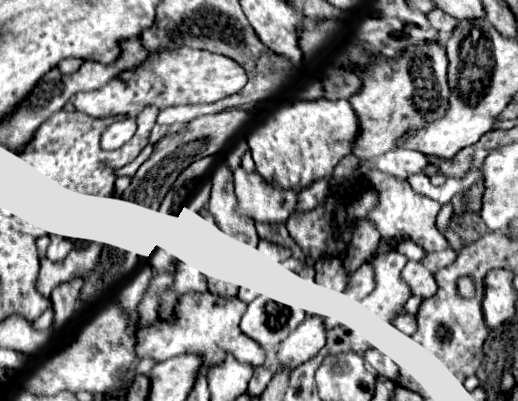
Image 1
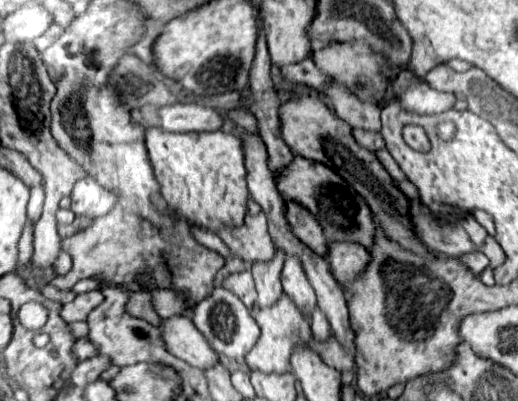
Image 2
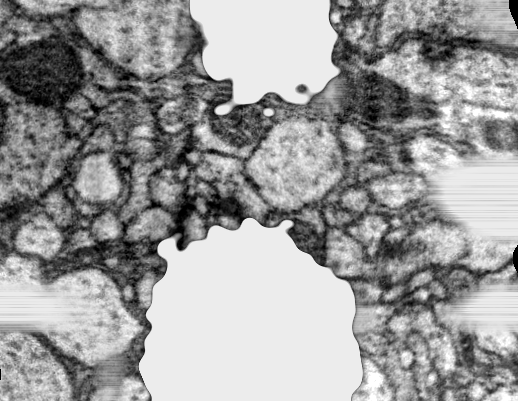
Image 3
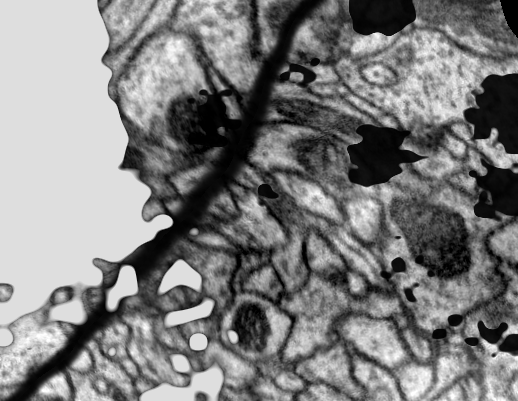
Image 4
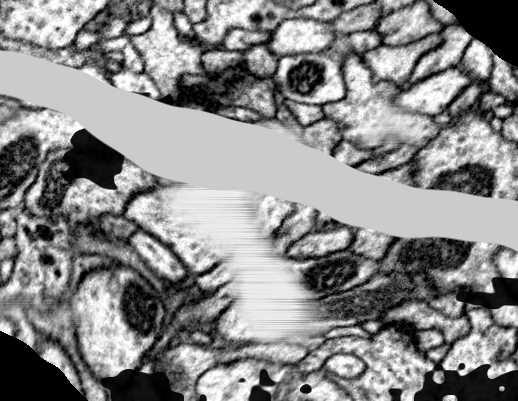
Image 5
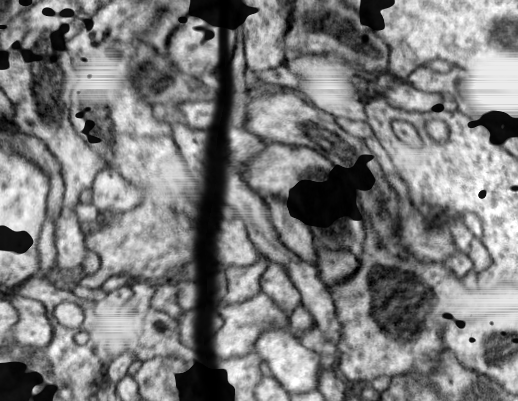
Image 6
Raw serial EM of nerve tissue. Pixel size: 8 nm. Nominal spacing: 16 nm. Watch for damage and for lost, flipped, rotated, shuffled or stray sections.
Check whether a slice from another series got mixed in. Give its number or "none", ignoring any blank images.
3

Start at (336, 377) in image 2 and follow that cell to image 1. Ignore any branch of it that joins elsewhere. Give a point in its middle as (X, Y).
(173, 379)

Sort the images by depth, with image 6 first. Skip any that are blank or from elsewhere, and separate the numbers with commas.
6, 2, 4, 5, 1

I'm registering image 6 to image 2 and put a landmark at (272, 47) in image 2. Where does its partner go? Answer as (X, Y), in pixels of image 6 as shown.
(248, 53)

